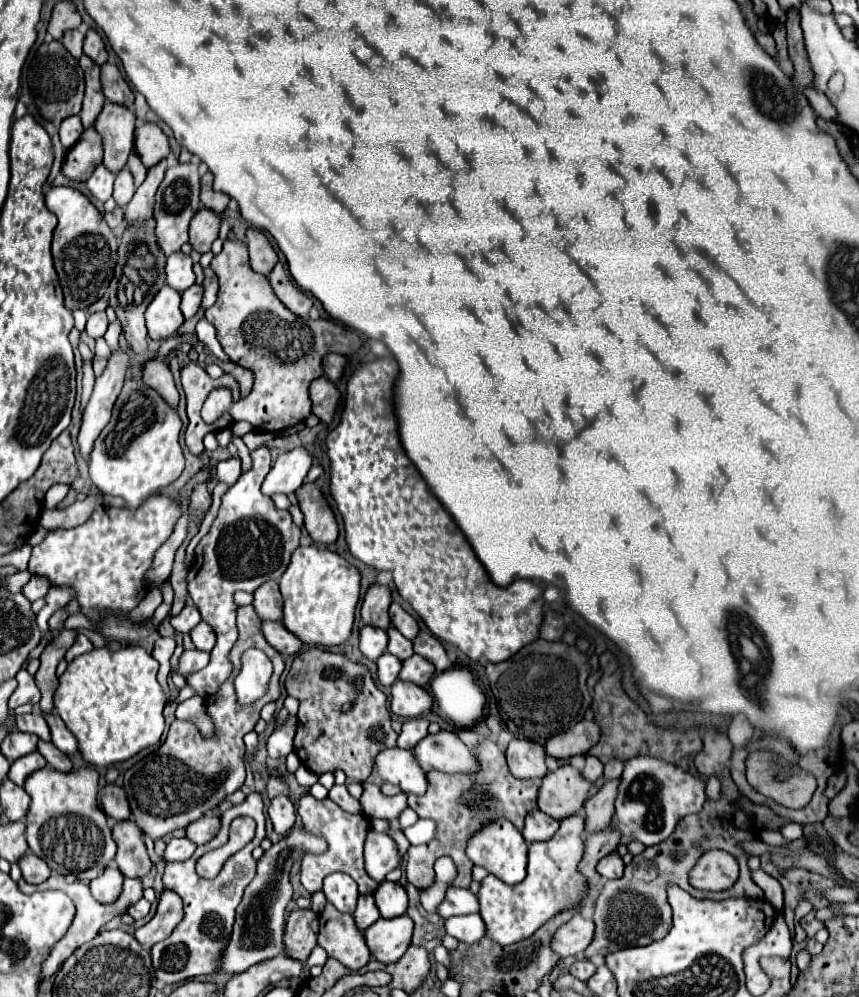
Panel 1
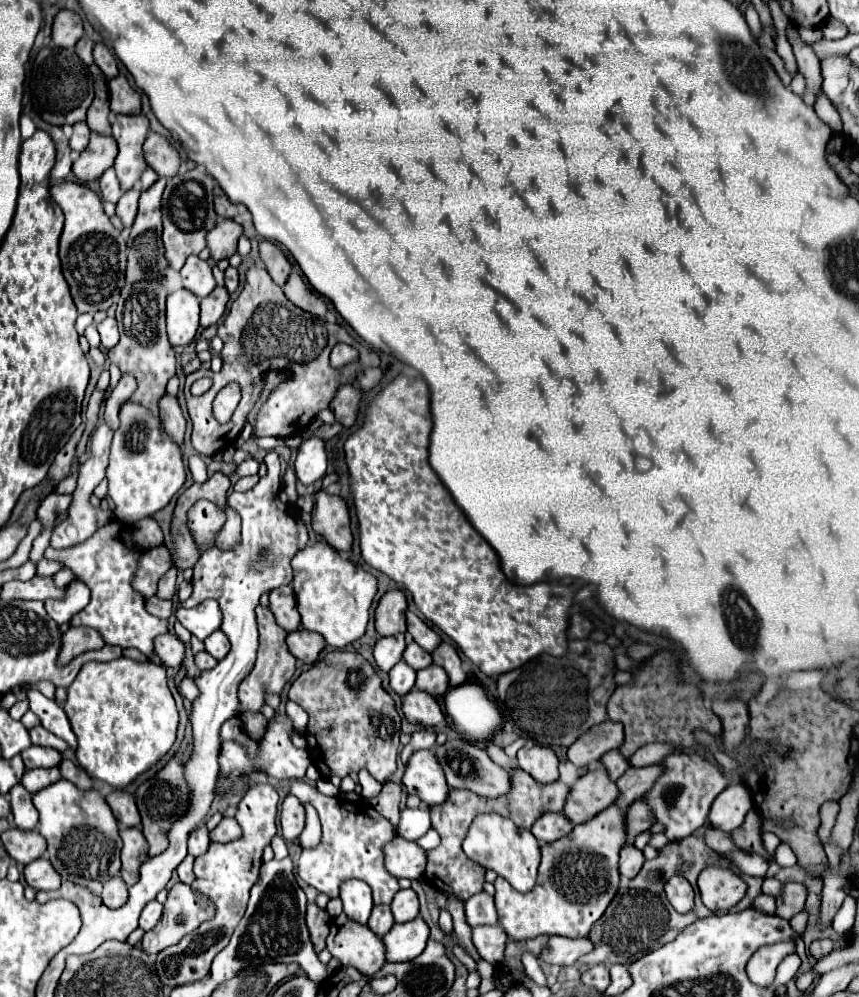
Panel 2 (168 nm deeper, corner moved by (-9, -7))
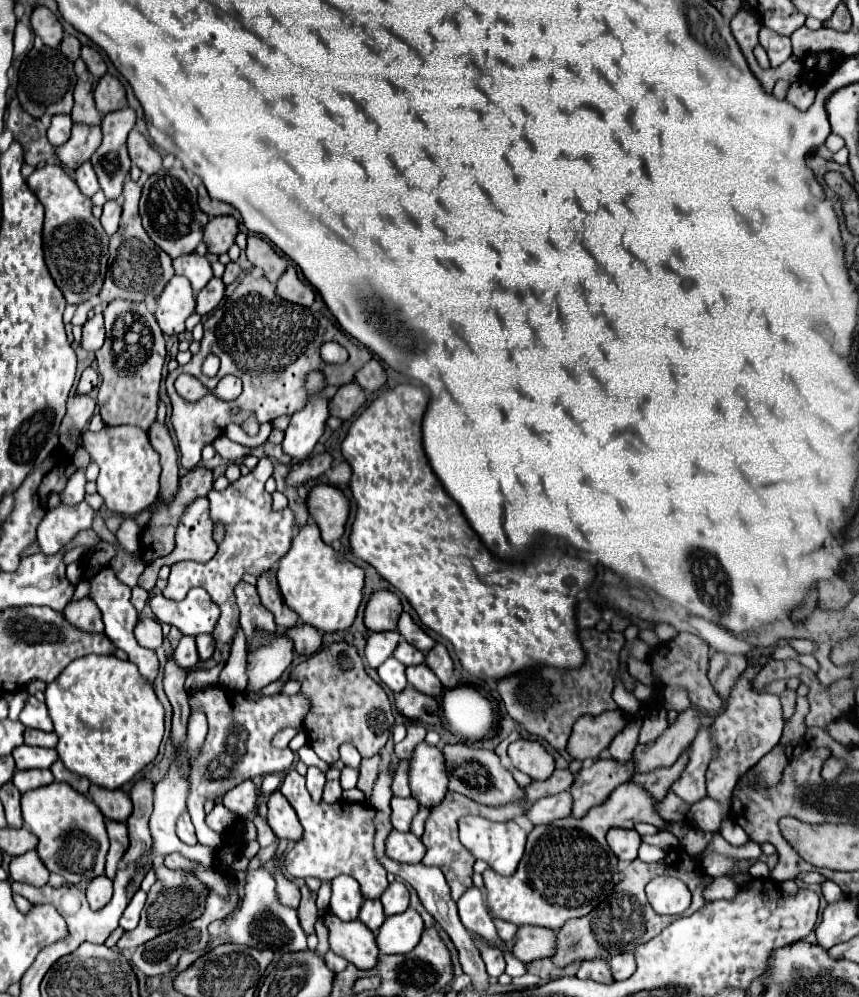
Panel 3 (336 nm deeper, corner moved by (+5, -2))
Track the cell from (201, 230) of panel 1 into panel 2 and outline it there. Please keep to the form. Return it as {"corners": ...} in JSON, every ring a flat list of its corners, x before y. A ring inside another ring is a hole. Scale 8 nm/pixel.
{"corners":[[221,219,217,227,207,235,207,247,211,249,211,257,215,261,229,259,237,253,237,241,243,235,243,225,233,219]]}

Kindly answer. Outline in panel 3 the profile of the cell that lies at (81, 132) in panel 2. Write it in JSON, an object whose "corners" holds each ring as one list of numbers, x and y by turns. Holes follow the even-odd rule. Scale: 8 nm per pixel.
{"corners":[[57,114,57,116,53,116,51,118,51,126,47,130,49,142,55,148,61,146,63,142,67,142,69,140,69,134,71,134,71,126,73,126,73,122,71,122,71,116,69,114]]}

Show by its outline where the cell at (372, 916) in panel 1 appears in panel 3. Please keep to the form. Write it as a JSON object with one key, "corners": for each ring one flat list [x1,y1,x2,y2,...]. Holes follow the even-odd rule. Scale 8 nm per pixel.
{"corners":[[365,900,365,904,361,906,361,912,359,912,359,920,371,930,371,932,377,932,385,920,385,914,383,914,383,906,379,900]]}

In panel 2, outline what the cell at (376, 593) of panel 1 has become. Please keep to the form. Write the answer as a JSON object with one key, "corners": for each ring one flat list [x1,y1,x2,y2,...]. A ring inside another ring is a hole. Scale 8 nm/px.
{"corners":[[395,589,387,591,375,609,375,629,381,637,387,635,397,635,405,633,405,611,407,611,407,601,405,593]]}

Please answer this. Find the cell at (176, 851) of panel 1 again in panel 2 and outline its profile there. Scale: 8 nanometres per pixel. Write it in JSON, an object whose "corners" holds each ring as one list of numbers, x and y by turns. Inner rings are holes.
{"corners":[[201,825,199,829,195,829,189,835,189,853,193,857,199,857,207,851,207,847,209,847,209,829,205,825]]}

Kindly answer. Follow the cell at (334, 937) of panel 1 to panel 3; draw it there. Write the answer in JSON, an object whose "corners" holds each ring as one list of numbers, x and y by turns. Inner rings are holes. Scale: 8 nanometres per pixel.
{"corners":[[329,912,323,922,329,930,329,948,337,956,355,964,359,970,371,970,377,964,379,948,375,936,361,920,343,922]]}

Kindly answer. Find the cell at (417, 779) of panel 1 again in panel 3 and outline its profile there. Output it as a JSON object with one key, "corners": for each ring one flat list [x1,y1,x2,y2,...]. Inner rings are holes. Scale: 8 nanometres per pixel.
{"corners":[[427,742,417,744,409,760,409,788,413,798,425,808,433,808,445,798,447,774,443,762,441,748]]}

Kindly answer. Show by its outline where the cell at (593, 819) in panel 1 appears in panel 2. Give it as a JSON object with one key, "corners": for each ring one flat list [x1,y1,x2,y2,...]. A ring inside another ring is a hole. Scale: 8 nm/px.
{"corners":[[653,763,653,765,647,765,647,767,631,767,627,769,619,779,617,779,617,785,619,785,619,799,617,799,617,805,621,809,627,809,631,805,631,801,639,799,641,795,645,795,653,783,661,777,663,773,663,767,659,763]]}

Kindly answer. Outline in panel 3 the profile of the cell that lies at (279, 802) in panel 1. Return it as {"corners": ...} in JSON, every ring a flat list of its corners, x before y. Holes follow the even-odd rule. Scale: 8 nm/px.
{"corners":[[275,790,269,796,269,814,267,814,267,822,271,826,271,830,275,832,277,838,289,838,289,840,299,840,303,834,303,828,299,824,299,818,293,810,293,806,289,804,289,800]]}

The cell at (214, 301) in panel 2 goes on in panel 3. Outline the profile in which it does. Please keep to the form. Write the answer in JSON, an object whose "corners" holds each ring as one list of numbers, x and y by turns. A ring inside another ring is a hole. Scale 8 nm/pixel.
{"corners":[[221,278,209,280,209,286,205,286,205,290,201,290,197,294,197,308,195,308,195,312,199,316,207,316,221,302,223,292,225,292,225,286,223,286]]}

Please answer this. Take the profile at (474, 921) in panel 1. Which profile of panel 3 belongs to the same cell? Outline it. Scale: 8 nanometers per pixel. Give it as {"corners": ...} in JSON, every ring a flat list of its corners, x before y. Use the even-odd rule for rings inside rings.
{"corners":[[473,934,473,942,475,942,477,950,481,952,481,958,483,958,485,966,487,966,487,974,493,976,493,978,501,976,503,970,505,970,505,960,503,960,501,950,495,948,495,946,485,944,485,940,483,940,479,934]]}

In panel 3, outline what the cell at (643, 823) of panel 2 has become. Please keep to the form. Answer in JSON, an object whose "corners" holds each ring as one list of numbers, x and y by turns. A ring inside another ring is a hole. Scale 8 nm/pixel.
{"corners":[[681,754,673,766,657,768,649,774,635,774,635,778,629,782,643,786,643,790,647,790,655,800,663,800,667,794,667,788,677,780,677,776,683,772,685,764,687,764,687,754]]}

